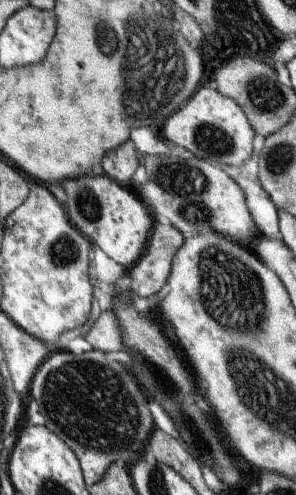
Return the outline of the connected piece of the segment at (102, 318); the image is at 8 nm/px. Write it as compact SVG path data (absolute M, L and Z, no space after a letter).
M114 310L101 312L97 323L84 337L87 347L94 350L125 351L123 329Z

